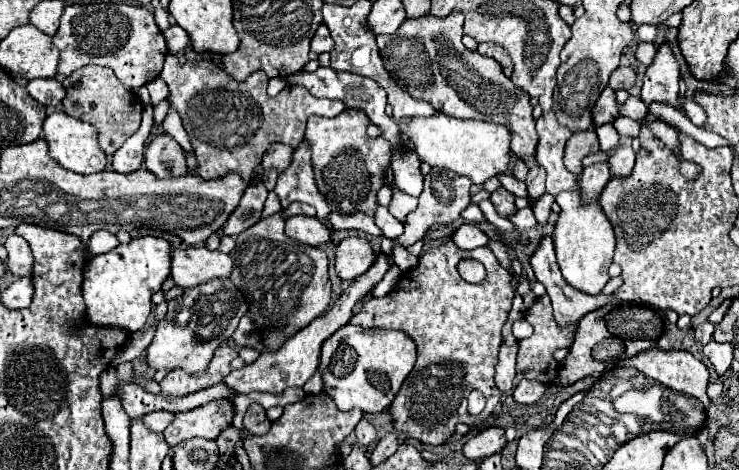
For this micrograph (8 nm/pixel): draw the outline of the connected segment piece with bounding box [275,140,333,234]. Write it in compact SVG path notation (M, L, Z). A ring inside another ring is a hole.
M305 140L295 148L289 168L285 168L279 174L279 180L277 180L277 186L275 186L275 194L279 196L283 210L293 200L307 202L307 204L315 206L319 220L333 234L333 226L327 220L327 216L331 214L331 206L327 204L325 196L321 196L321 192L319 192L319 188L315 184L315 174L313 174L313 164L311 164L311 148L309 148L309 144Z

